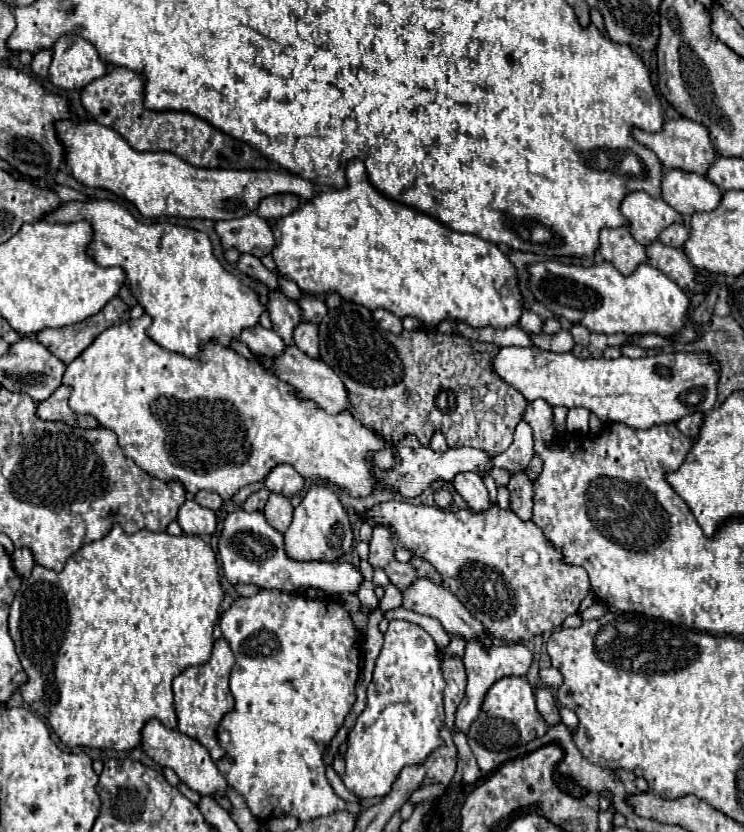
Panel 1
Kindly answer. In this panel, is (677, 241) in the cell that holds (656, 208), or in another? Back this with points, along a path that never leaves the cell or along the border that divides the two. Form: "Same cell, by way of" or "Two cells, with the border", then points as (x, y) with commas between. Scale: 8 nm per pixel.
Two cells, with the border (658, 239), (660, 232), (662, 232), (662, 230), (664, 230), (666, 226), (673, 224), (673, 221), (684, 221)

